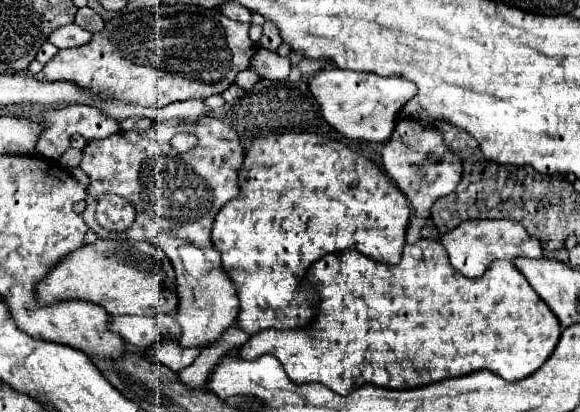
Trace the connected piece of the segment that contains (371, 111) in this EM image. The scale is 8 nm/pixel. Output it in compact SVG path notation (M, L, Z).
M321 69L309 81L309 91L321 107L323 119L335 127L347 139L385 143L397 123L399 109L417 93L415 83L399 79L397 75L381 77L375 73L343 71L343 69Z

